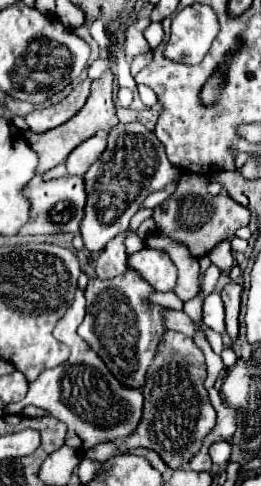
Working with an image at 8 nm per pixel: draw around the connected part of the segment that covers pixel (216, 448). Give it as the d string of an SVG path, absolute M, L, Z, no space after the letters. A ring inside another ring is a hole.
M217 441L209 447L209 455L213 459L213 463L221 465L221 463L227 463L229 461L229 453L231 453L231 445L225 443L225 441Z

